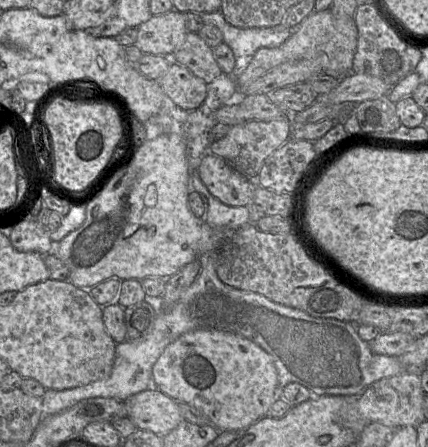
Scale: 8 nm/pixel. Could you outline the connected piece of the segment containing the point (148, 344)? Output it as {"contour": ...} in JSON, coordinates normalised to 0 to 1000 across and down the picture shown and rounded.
{"contour":[[[493,568],[458,582],[465,582],[472,593],[467,611],[397,691],[381,691],[367,700],[353,743],[332,763],[294,758],[271,770],[259,837],[245,848],[175,868],[110,870],[98,888],[100,933],[152,919],[206,890],[243,888],[294,897],[325,877],[364,870],[355,834],[360,814],[395,770],[430,745],[456,736],[547,743],[589,761],[631,792],[650,834],[645,895],[659,890],[659,875],[675,857],[699,857],[743,886],[818,886],[839,884],[867,859],[946,830],[930,799],[883,794],[869,787],[862,767],[836,749],[827,720],[734,709],[699,691],[645,678],[600,653],[535,640],[509,620]]]}

